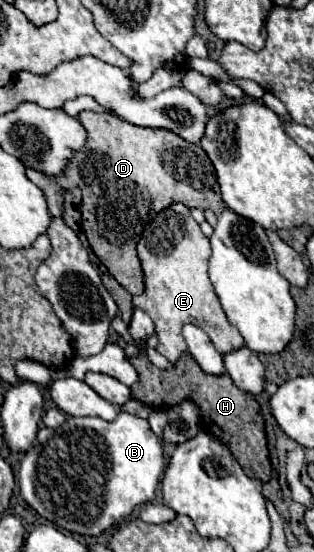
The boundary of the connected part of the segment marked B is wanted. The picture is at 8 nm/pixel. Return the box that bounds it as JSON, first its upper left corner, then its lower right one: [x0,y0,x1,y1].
[19,410,163,536]

